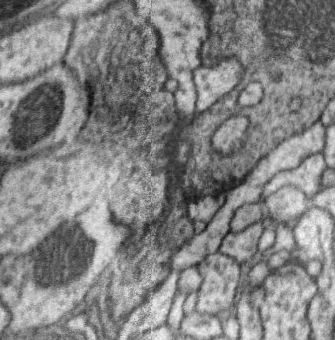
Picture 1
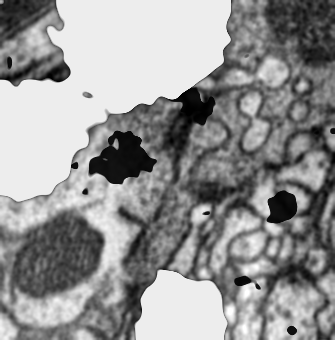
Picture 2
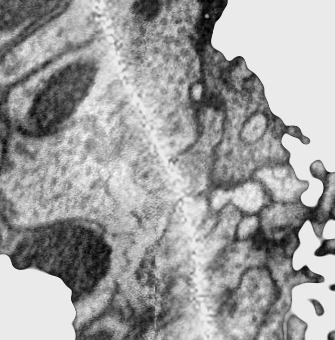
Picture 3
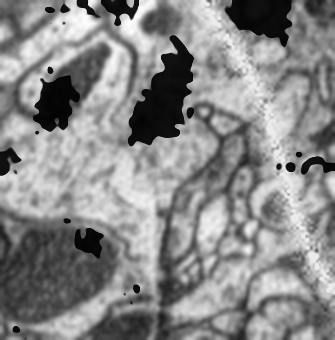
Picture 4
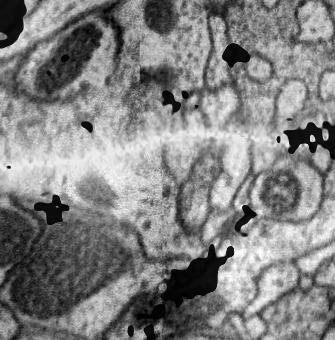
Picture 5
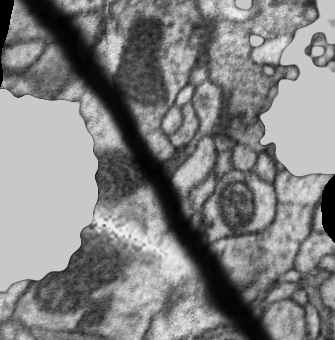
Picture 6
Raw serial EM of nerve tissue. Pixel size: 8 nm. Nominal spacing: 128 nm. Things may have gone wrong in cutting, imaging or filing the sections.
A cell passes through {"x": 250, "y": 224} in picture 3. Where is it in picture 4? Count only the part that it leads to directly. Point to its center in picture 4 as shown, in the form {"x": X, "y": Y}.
{"x": 231, "y": 247}

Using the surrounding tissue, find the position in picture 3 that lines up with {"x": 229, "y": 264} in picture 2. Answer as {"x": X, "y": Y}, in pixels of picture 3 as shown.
{"x": 223, "y": 255}

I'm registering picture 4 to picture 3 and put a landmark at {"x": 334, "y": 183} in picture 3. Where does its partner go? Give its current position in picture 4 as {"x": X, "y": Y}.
{"x": 331, "y": 184}

